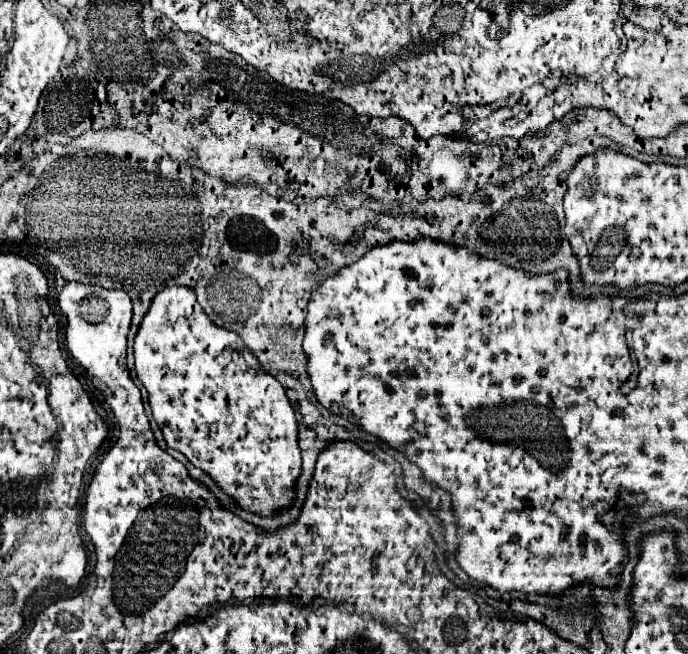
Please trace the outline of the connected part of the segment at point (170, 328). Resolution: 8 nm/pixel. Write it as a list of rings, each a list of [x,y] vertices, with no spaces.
[[[173,285],[173,287],[167,287],[167,289],[163,289],[161,293],[157,293],[153,297],[153,301],[149,305],[149,311],[145,313],[145,317],[143,317],[141,325],[139,325],[139,331],[135,335],[133,351],[135,351],[135,371],[137,371],[137,377],[145,385],[147,393],[149,393],[149,405],[151,405],[151,411],[153,411],[153,419],[161,427],[163,437],[165,437],[165,441],[167,441],[169,447],[181,451],[195,467],[207,471],[227,495],[231,495],[243,509],[247,509],[251,513],[271,515],[275,509],[281,509],[281,507],[291,505],[291,501],[293,501],[293,485],[295,485],[295,479],[301,473],[301,451],[299,451],[299,445],[297,445],[297,421],[295,421],[295,413],[293,413],[291,403],[287,405],[285,389],[283,389],[283,385],[275,377],[271,377],[259,365],[257,357],[245,347],[243,339],[235,331],[215,325],[205,315],[205,311],[197,303],[197,295],[195,295],[195,291],[191,287]]]

